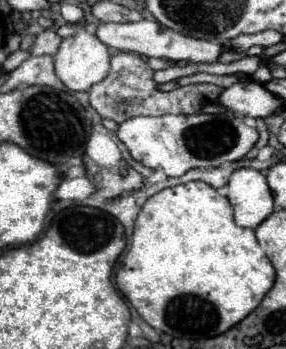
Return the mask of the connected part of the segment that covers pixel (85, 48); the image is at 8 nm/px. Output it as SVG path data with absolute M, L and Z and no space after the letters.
M80 30L76 36L64 38L54 60L56 60L56 76L72 92L88 92L94 84L102 82L110 70L108 46L102 44L94 34L90 34L86 30Z

